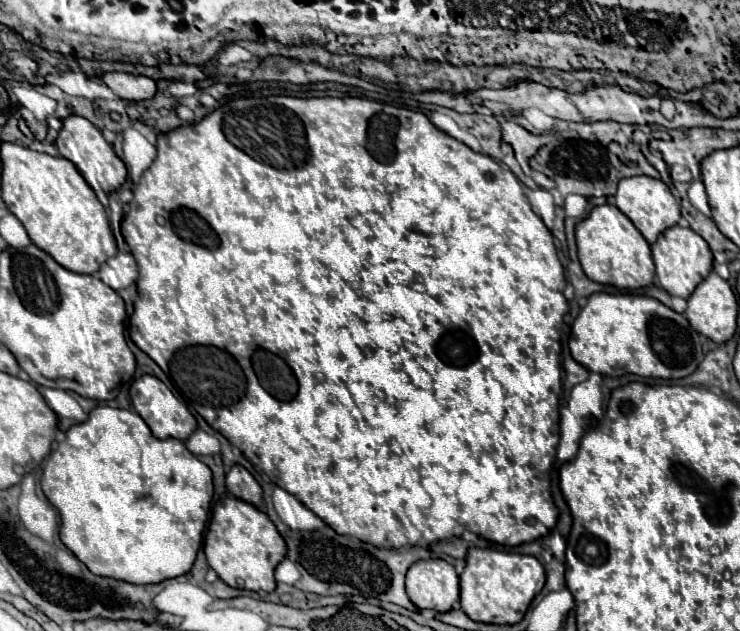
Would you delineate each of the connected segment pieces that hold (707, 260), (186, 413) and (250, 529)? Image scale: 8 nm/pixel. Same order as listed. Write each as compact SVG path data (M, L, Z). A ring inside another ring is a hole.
M678 224L664 230L658 236L658 240L652 244L652 258L654 258L656 284L670 296L680 298L688 298L692 294L692 288L696 288L696 284L700 284L700 280L708 276L714 262L706 240L692 228L682 228Z
M144 374L144 376L136 378L132 382L132 386L130 386L130 398L132 398L134 410L142 416L142 420L148 424L148 428L152 430L152 434L156 438L178 438L178 440L186 440L196 430L196 418L190 414L190 410L186 408L186 404L182 404L168 390L168 386L162 380L158 380L156 376Z
M230 494L222 496L214 504L210 528L204 540L204 554L210 568L228 586L238 584L238 588L244 588L244 590L272 592L276 588L274 566L278 566L286 558L286 552L288 548L284 538L278 534L276 526L262 510Z

